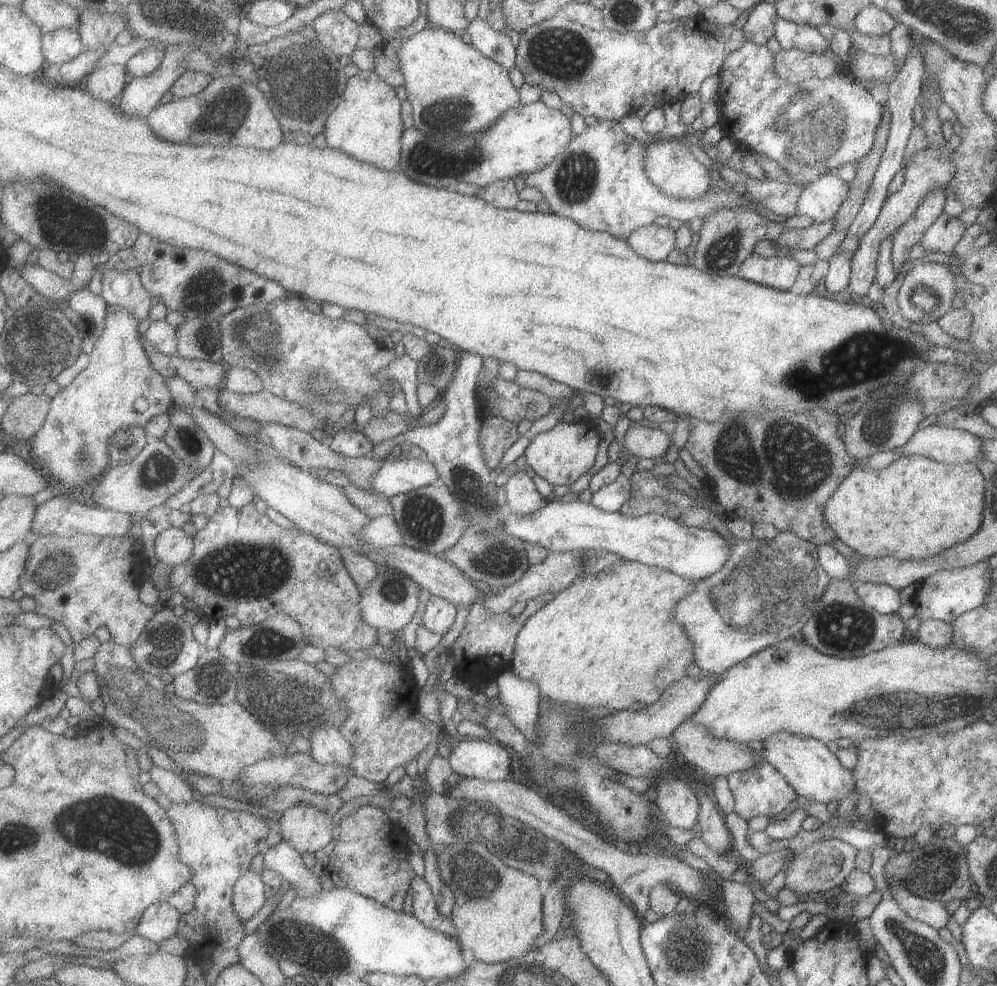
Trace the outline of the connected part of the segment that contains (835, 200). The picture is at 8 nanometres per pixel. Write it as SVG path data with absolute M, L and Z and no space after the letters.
M836 172L822 174L818 180L803 187L796 215L810 217L816 222L828 222L850 196L850 188L850 182L846 182Z

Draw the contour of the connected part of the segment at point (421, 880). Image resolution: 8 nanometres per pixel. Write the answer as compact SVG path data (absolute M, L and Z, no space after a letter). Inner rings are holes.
M417 876L412 884L414 896L414 913L426 926L442 930L447 934L457 936L458 929L454 918L448 918L440 912L437 893L425 876Z

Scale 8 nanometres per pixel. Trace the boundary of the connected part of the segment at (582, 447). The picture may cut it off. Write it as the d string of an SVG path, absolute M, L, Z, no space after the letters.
M559 422L554 430L542 432L535 437L529 449L525 451L527 462L535 472L545 478L553 486L572 486L594 466L600 444L600 432L594 422Z

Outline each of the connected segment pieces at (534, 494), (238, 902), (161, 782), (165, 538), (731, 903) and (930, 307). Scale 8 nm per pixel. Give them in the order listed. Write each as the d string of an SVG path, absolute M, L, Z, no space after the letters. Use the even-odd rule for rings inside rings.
M526 467L505 484L508 507L516 514L532 516L548 506L549 500L540 495L540 490L532 476L526 473Z
M250 870L237 886L235 905L238 914L246 925L252 925L254 918L266 906L266 882L262 880L262 873Z
M154 766L150 773L155 784L172 802L191 803L196 798L195 788L186 782L187 777L182 772Z
M169 528L157 538L157 555L173 568L191 560L195 550L195 537L183 528Z
M725 880L718 886L719 893L728 910L728 924L734 924L734 932L744 932L753 916L753 906L757 901L748 882L738 883L734 880Z
M922 262L911 269L896 285L897 304L904 318L923 325L938 322L948 310L952 309L952 301L959 292L955 277L956 274L948 268L948 265L936 262Z

